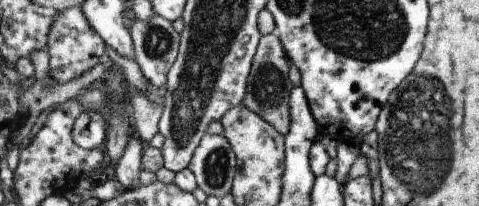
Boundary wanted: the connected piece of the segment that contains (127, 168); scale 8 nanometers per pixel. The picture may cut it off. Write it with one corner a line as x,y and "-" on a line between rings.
136,132
128,139
124,156
114,168
112,176
127,189
139,189
143,184
140,180
143,172
142,158
145,144

